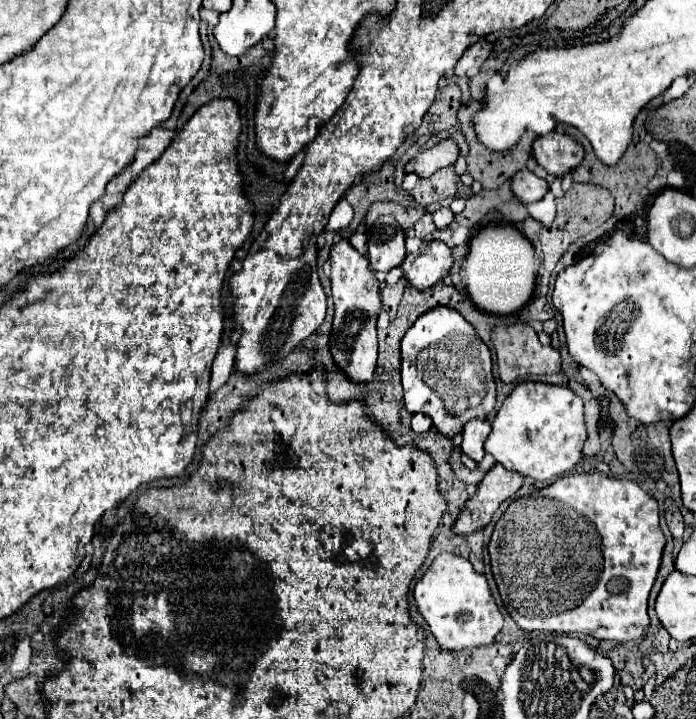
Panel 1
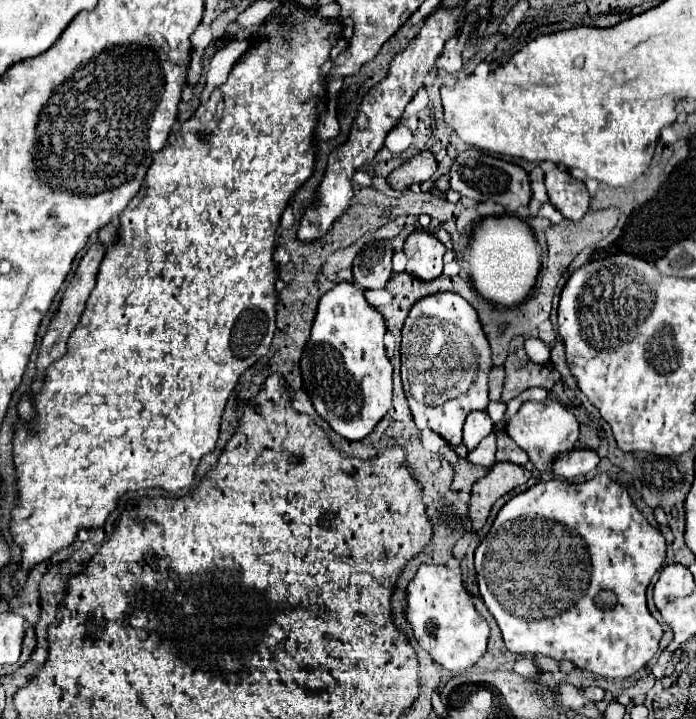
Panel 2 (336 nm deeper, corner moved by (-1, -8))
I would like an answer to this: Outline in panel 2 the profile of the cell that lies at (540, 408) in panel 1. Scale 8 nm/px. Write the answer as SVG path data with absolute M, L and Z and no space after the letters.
M546 398L542 402L522 402L520 410L506 424L506 432L528 454L538 472L550 472L554 460L560 454L574 450L578 440L578 420L558 400Z

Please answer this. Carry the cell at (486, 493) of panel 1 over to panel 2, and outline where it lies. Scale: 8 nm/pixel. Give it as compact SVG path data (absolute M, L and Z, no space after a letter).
M496 462L484 478L480 478L470 492L470 520L472 530L480 530L488 514L494 506L494 502L504 496L506 492L514 490L520 484L526 484L530 478L530 472L524 466L516 466L512 462Z

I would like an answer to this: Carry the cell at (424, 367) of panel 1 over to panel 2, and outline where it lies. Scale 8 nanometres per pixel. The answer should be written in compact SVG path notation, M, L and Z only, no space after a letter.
M442 292L414 304L402 328L402 384L420 430L430 428L450 446L462 444L462 426L474 410L488 408L492 352L476 310L458 294Z

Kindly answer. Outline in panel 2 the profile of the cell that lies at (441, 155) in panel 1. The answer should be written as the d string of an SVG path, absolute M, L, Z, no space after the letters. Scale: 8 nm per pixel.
M424 150L416 156L412 156L410 160L406 160L400 168L396 168L394 172L390 172L390 176L386 178L388 184L394 190L404 192L406 188L410 188L412 184L422 184L426 180L430 180L430 176L438 170L438 162L434 158L432 152Z

